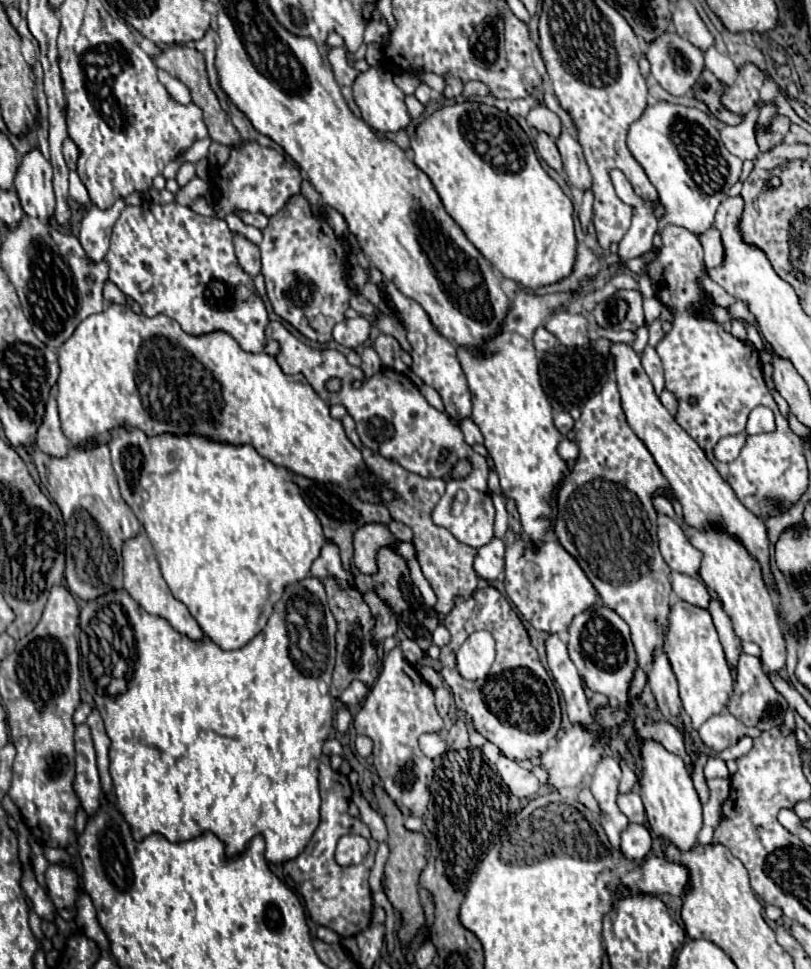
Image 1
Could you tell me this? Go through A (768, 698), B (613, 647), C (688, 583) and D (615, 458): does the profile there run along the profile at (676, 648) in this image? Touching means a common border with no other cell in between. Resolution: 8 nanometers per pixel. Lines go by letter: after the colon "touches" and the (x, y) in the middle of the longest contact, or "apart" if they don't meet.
A: touches (732, 688)
B: apart
C: touches (691, 603)
D: touches (666, 623)

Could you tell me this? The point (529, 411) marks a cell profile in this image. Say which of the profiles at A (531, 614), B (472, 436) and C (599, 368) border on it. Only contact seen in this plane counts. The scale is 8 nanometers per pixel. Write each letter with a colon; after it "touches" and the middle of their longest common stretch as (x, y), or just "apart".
A: touches (533, 543)
B: touches (479, 429)
C: touches (541, 384)

